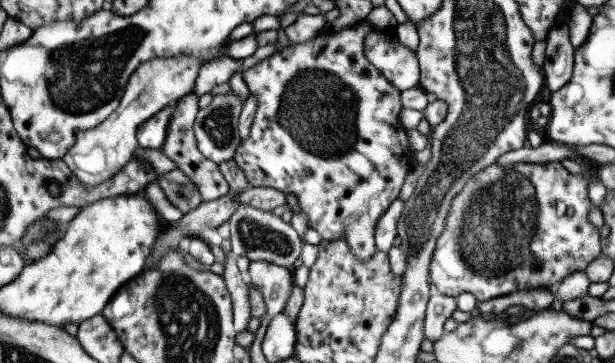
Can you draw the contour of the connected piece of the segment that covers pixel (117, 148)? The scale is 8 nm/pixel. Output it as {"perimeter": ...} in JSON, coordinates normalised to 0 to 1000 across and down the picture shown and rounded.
{"perimeter":[[[390,63],[372,88],[356,129],[351,129],[345,149],[348,157],[322,163],[322,157],[309,157],[294,146],[283,157],[252,157],[226,176],[208,212],[190,298],[158,347],[137,364],[125,364],[119,399],[112,405],[102,433],[98,433],[114,479],[119,479],[135,515],[154,515],[154,510],[180,493],[215,435],[213,421],[224,402],[223,350],[270,289],[304,262],[311,245],[317,242],[320,201],[332,176],[363,160],[374,118],[389,113],[408,91],[415,91],[410,63]]]}

